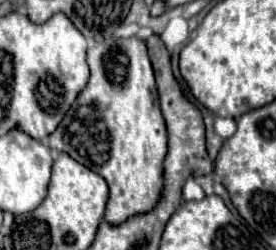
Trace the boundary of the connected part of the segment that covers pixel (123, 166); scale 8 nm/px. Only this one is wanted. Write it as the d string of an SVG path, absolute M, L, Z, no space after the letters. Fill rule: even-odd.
M119 39L111 45L95 45L87 51L87 63L91 69L91 77L87 87L81 91L61 125L49 135L47 143L51 149L63 151L81 165L89 167L97 175L101 175L109 185L109 201L105 209L107 223L123 223L133 215L143 215L145 211L153 211L161 199L163 191L163 161L167 155L167 127L159 109L157 85L151 69L151 61L147 55L145 41L141 39Z

